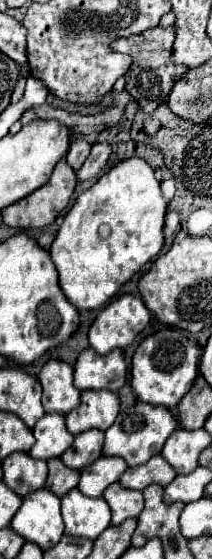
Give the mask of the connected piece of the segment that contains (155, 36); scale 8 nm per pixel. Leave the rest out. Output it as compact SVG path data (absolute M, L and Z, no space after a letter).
M153 27L153 29L147 29L143 33L131 35L131 37L115 39L111 43L113 51L127 53L133 59L129 71L125 73L125 79L127 79L125 91L139 103L139 107L145 113L153 113L167 99L175 81L179 81L183 77L183 73L187 71L187 67L179 67L179 65L171 63L173 39L175 39L175 27Z

